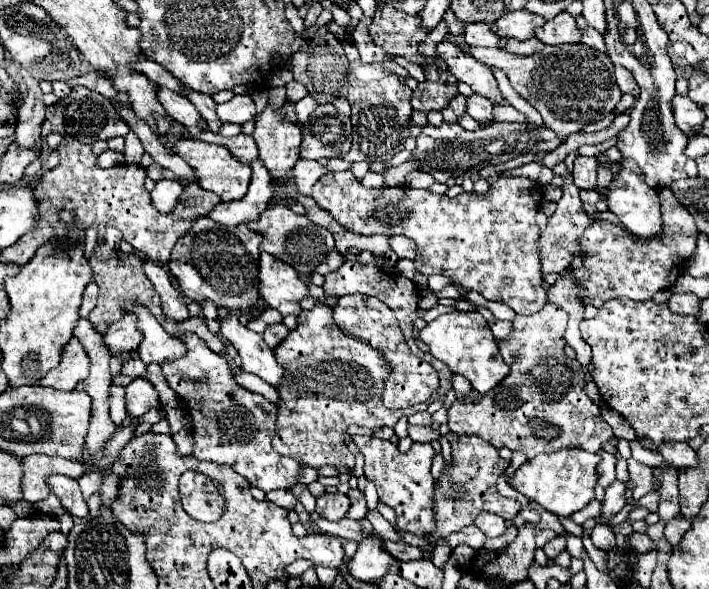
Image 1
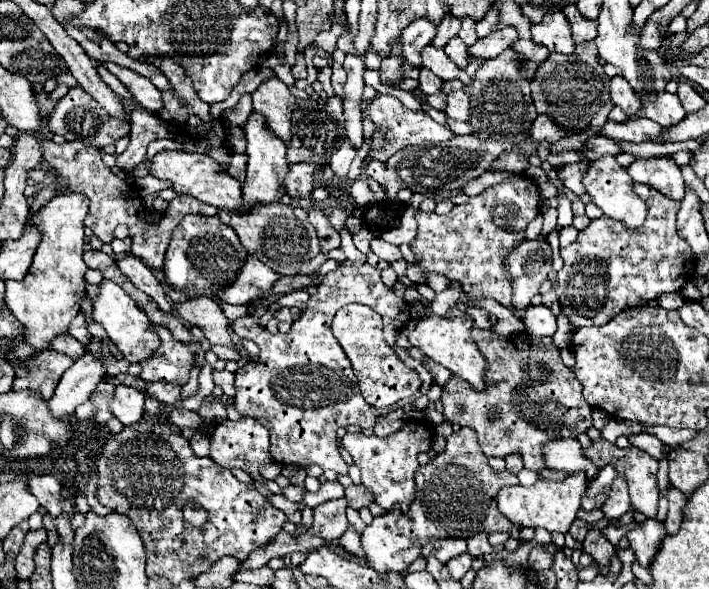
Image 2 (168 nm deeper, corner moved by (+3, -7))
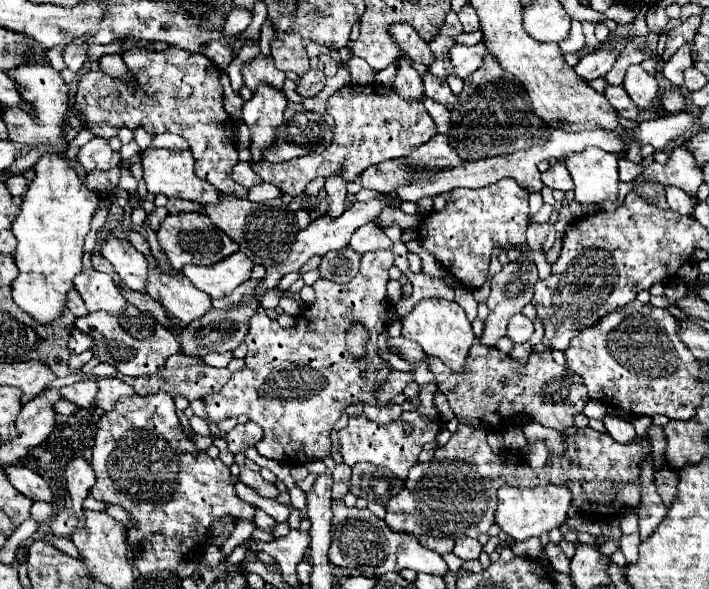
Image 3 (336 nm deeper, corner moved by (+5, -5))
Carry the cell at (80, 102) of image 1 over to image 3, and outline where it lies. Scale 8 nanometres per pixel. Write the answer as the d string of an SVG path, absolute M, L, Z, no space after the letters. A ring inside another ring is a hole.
M134 46L122 58L134 74L134 86L114 80L102 70L82 74L74 106L66 118L68 128L74 132L86 128L106 140L114 138L120 128L134 130L138 126L146 126L152 136L162 132L178 134L188 140L196 160L196 174L202 180L208 180L224 194L246 198L248 190L230 176L238 162L238 152L234 150L234 122L222 108L222 86L216 66L202 54L190 54L174 46L162 52Z

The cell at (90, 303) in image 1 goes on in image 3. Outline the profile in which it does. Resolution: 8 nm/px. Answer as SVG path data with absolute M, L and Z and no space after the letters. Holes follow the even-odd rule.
M72 328L70 342L68 342L68 350L70 350L72 354L80 354L80 352L84 352L84 350L90 350L90 348L92 348L92 342L94 342L94 338L92 338L90 334L84 334L84 332Z

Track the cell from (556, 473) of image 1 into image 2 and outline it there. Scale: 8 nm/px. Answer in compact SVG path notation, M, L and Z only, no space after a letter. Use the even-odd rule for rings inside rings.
M574 472L566 480L538 480L534 486L506 486L498 492L498 510L514 524L524 528L544 526L548 532L566 534L572 526L576 512L580 508L580 500L586 492L586 476L584 472Z

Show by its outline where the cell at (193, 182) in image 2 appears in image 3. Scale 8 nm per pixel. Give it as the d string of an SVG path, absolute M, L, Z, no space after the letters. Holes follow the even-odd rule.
M148 148L142 156L144 182L150 194L166 194L168 198L192 200L200 204L216 204L222 194L206 180L198 178L194 172L194 156L190 150L168 150L168 148Z

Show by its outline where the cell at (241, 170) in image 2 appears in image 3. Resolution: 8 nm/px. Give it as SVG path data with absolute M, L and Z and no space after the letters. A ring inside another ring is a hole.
M238 162L238 164L234 166L234 170L232 170L232 178L234 178L238 184L242 184L244 188L250 188L250 186L262 182L260 176L258 176L256 172L252 172L250 162Z

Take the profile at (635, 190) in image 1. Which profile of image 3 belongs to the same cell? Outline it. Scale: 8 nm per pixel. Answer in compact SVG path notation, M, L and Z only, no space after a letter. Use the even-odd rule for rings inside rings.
M588 148L582 150L578 154L568 154L566 158L566 166L568 172L572 174L574 180L574 196L580 204L602 204L602 202L612 202L618 204L618 158L616 154L610 154L606 150L598 150L598 148Z

